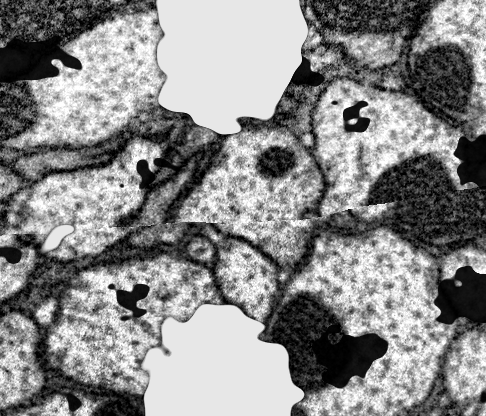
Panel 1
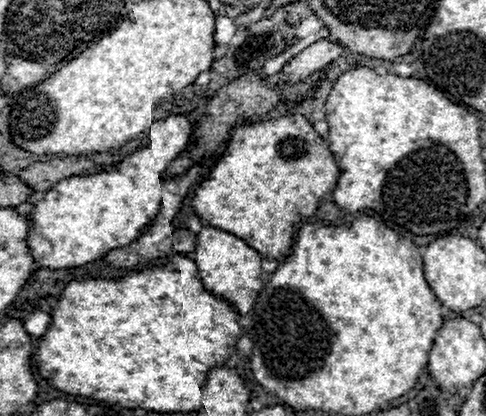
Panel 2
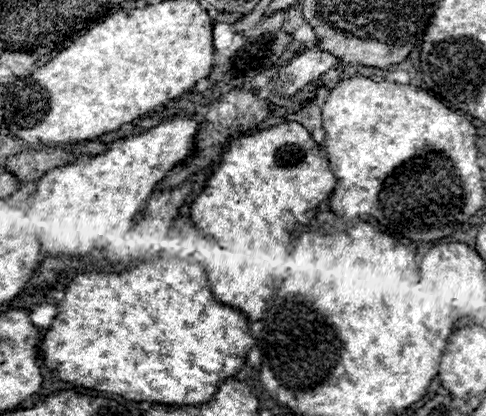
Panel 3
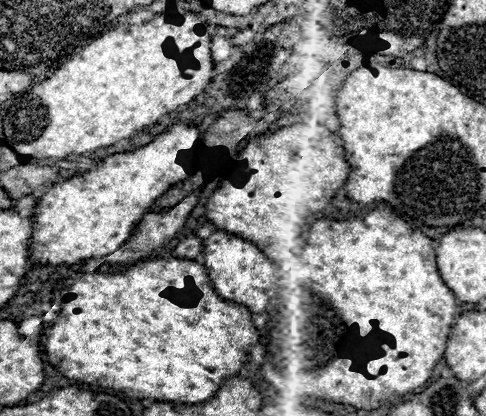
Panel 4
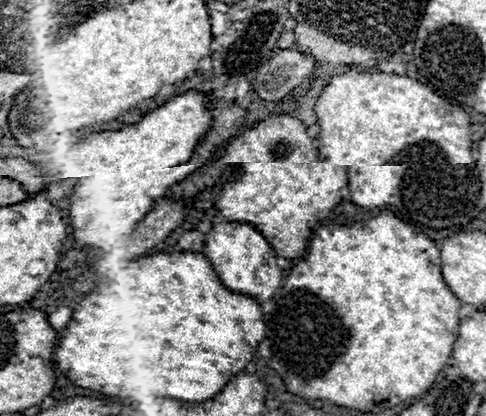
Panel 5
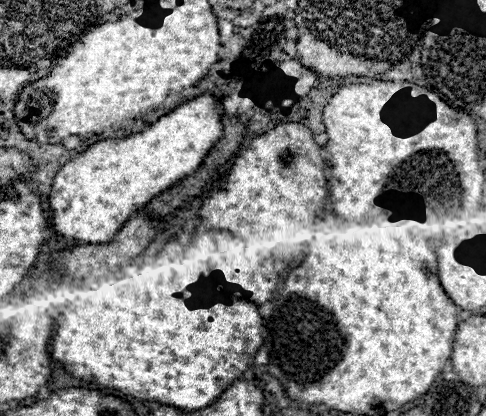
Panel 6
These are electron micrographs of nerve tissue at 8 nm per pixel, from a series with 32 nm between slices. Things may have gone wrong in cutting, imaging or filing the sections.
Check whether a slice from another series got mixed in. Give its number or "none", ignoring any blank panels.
none

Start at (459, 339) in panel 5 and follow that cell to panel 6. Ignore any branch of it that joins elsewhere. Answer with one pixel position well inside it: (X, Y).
(479, 355)

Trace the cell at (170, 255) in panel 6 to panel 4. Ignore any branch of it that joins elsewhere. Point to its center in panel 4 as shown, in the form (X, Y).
(191, 247)

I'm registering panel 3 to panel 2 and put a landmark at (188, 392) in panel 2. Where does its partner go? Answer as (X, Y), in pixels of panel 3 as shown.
(192, 384)

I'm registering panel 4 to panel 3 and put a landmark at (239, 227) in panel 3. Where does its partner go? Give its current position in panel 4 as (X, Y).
(253, 225)

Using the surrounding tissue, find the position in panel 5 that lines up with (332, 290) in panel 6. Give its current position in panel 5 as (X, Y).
(336, 283)

